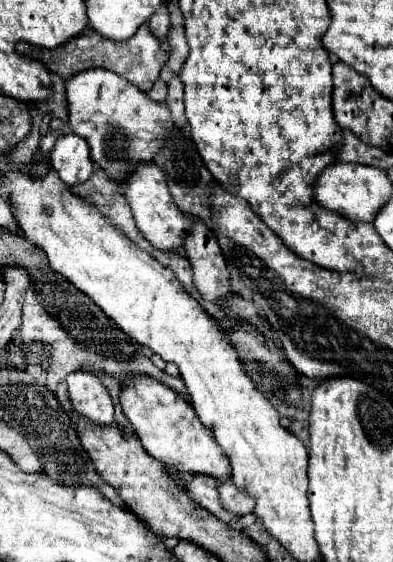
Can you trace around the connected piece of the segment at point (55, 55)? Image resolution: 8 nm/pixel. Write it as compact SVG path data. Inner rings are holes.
M148 25L140 27L140 31L136 31L136 35L132 39L126 39L124 43L112 43L110 39L104 39L102 35L96 35L96 31L86 29L78 37L78 41L74 39L70 43L64 43L58 49L52 49L52 51L32 47L30 43L18 43L16 51L20 55L40 59L52 73L60 75L62 79L70 79L72 75L76 75L80 71L86 71L86 69L92 69L92 67L102 67L102 69L110 69L110 71L116 71L118 75L126 77L128 81L132 81L144 93L148 93L152 89L156 79L160 77L160 69L168 61L168 53L160 47L160 41L150 33Z

